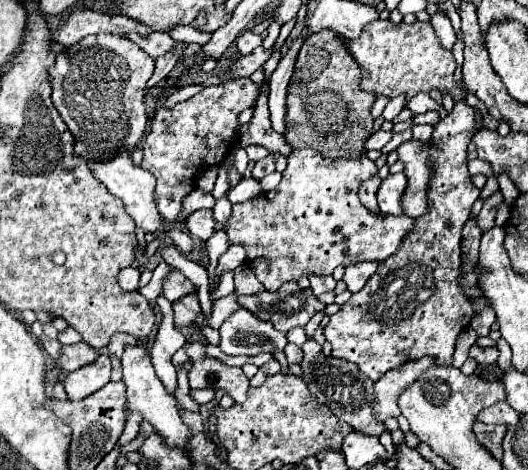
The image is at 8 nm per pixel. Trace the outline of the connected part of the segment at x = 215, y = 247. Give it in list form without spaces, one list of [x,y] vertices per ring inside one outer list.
[[[217,231],[217,233],[213,233],[209,239],[207,239],[207,253],[209,253],[209,259],[211,259],[211,263],[209,263],[209,267],[207,267],[207,271],[209,271],[209,275],[215,275],[215,265],[217,265],[217,259],[219,259],[219,255],[223,255],[225,251],[227,251],[227,235],[225,235],[225,231]]]

